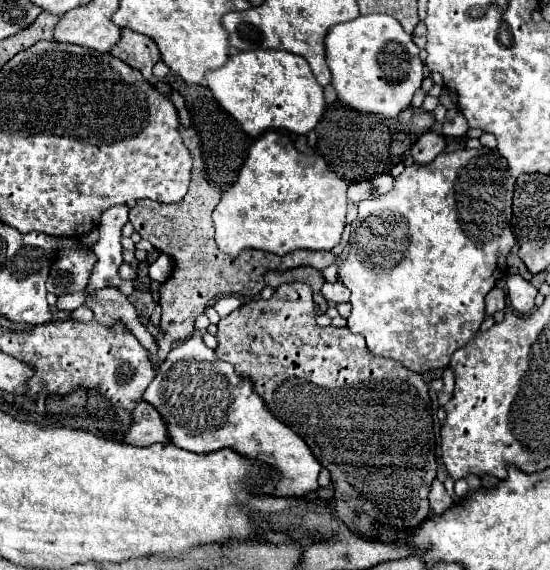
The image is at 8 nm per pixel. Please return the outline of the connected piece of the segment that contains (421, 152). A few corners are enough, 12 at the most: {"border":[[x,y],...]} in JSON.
{"border":[[426,131],[412,147],[414,163],[434,161],[444,137]]}

